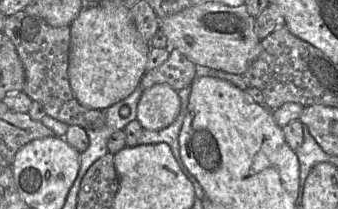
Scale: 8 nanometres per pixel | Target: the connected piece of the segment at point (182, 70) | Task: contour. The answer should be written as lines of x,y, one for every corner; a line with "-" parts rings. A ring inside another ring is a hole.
178,49
170,51
168,59
159,67
146,71
140,86
143,91
158,83
167,83
174,90
190,86
196,78
196,65

